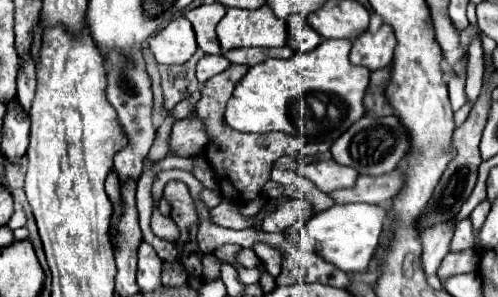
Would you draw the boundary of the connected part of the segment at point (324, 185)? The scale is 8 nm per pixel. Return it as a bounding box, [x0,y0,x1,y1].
[295,158,359,194]

